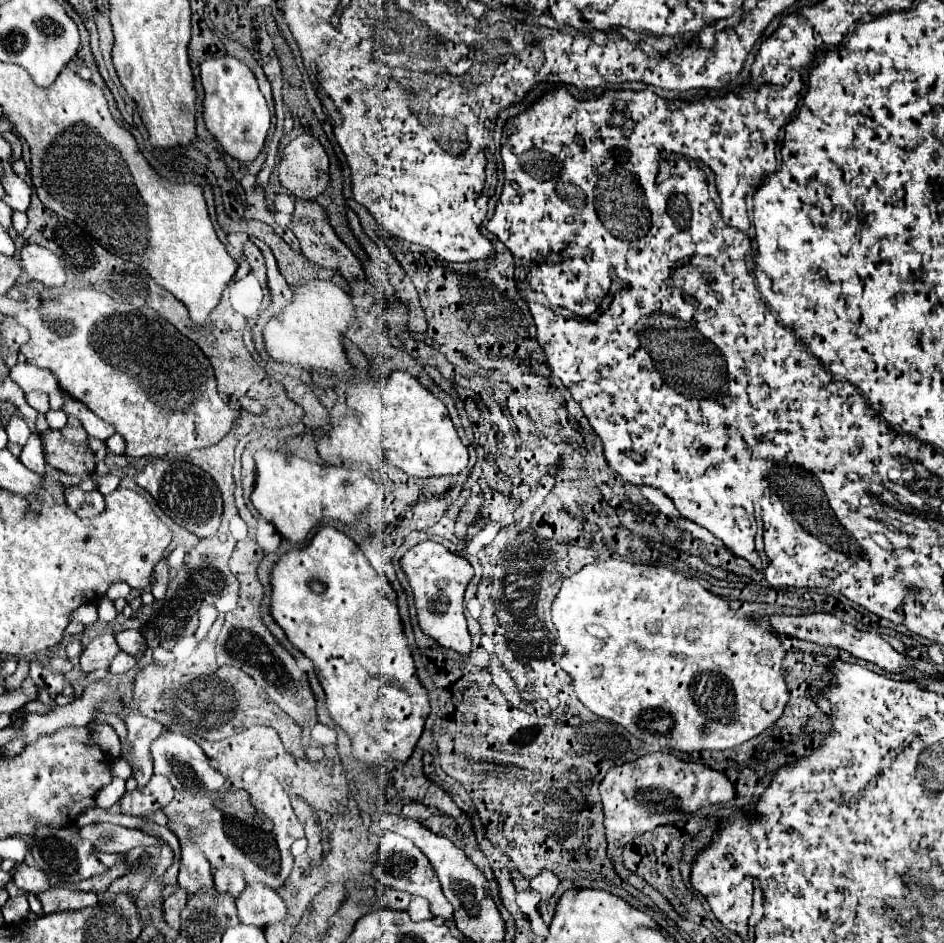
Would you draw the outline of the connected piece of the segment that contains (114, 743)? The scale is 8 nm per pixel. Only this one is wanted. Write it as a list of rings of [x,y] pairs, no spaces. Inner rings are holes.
[[[94,722],[94,724],[96,724],[96,732],[92,734],[92,740],[112,758],[120,758],[120,740],[118,740],[118,734],[114,732],[114,728],[108,724],[98,724],[98,722]]]

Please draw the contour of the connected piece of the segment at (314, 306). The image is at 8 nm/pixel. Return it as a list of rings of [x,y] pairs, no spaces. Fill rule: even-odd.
[[[312,280],[310,284],[292,286],[294,300],[264,326],[266,352],[288,364],[298,364],[306,370],[346,372],[350,364],[342,348],[342,332],[354,322],[354,306],[350,296],[332,280]]]

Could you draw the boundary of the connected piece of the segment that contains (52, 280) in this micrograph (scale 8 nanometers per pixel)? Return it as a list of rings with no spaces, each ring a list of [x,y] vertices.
[[[26,244],[20,252],[22,266],[32,280],[42,282],[44,286],[62,286],[66,282],[66,274],[60,266],[56,254],[38,244]]]

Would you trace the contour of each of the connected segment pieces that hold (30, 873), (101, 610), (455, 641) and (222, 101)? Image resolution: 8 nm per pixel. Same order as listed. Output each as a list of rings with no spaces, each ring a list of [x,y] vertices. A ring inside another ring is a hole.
[[[20,864],[20,866],[14,870],[14,884],[16,884],[20,890],[32,892],[32,894],[44,892],[46,888],[50,888],[48,876],[46,876],[40,868],[34,868],[34,866],[28,866],[28,864]]]
[[[102,596],[98,600],[98,618],[102,622],[112,622],[116,618],[116,608],[114,608],[114,602],[108,598],[108,596]]]
[[[420,542],[402,556],[400,568],[404,570],[412,588],[416,616],[422,632],[438,646],[454,650],[462,656],[470,656],[472,638],[464,616],[464,590],[474,576],[470,562],[458,554],[452,554],[442,544]]]
[[[222,56],[200,64],[200,78],[204,86],[206,128],[222,144],[226,154],[242,162],[254,160],[264,148],[264,140],[270,128],[270,110],[262,92],[258,90],[256,76],[244,62],[232,56]]]

